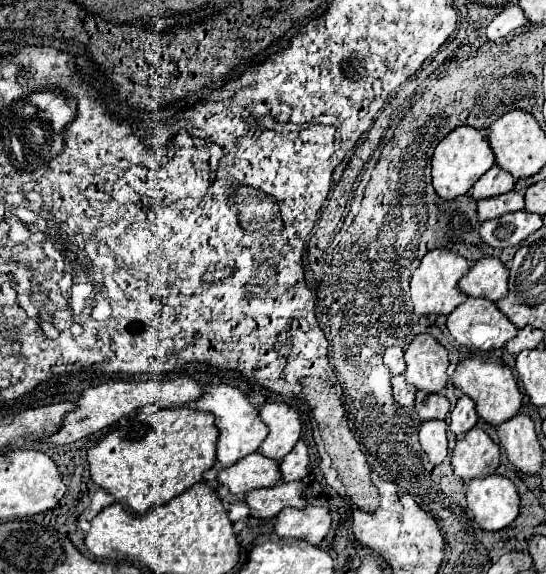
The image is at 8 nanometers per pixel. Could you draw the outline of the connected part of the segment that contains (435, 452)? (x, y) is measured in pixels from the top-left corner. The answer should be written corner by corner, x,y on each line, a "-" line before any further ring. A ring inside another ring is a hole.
427,420
419,428
422,450
433,465
439,465
447,456
447,424
443,420

